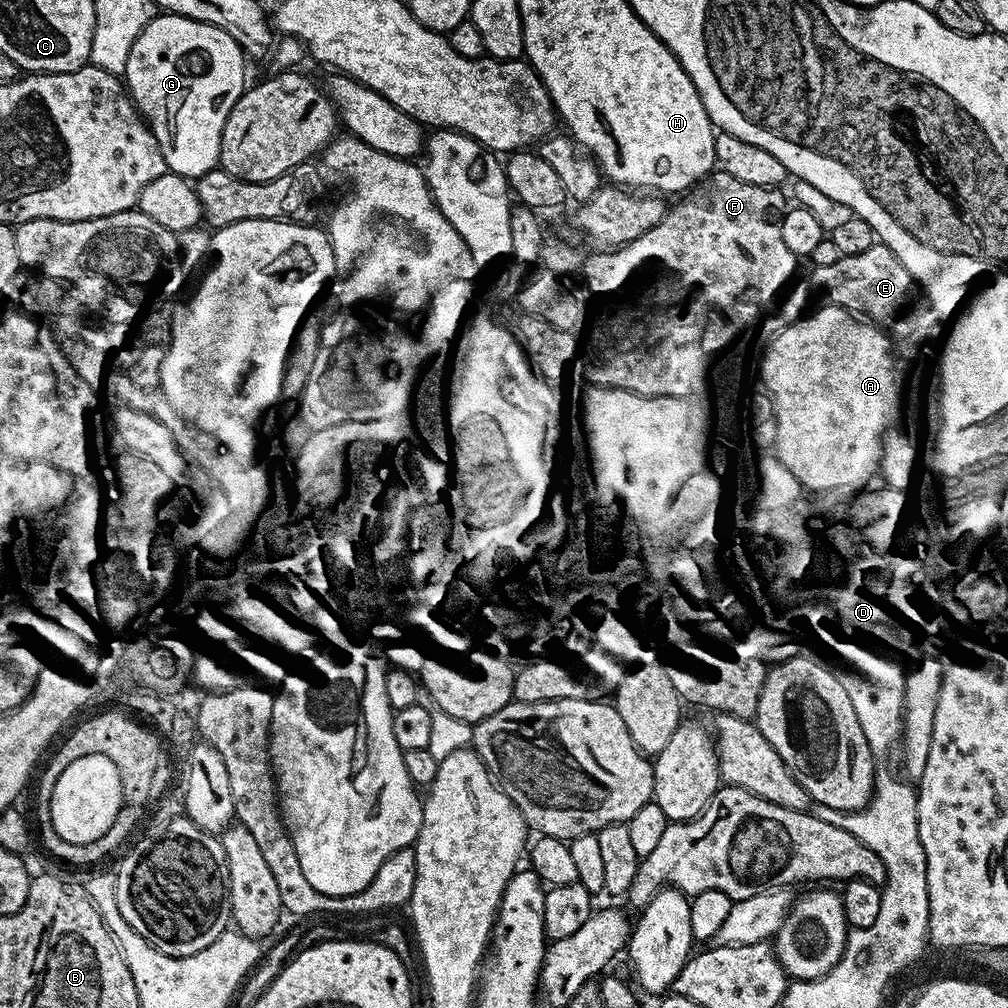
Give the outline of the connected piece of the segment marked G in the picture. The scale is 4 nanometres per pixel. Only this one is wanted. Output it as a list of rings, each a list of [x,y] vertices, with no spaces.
[[[157,14],[145,26],[142,34],[138,34],[134,46],[130,46],[130,58],[126,58],[126,70],[122,79],[128,95],[160,144],[168,171],[177,172],[180,176],[199,178],[219,165],[220,135],[226,126],[230,110],[246,87],[244,60],[246,61],[246,54],[238,42],[226,34],[226,30],[218,30],[218,26],[210,26],[206,22],[185,16]]]

